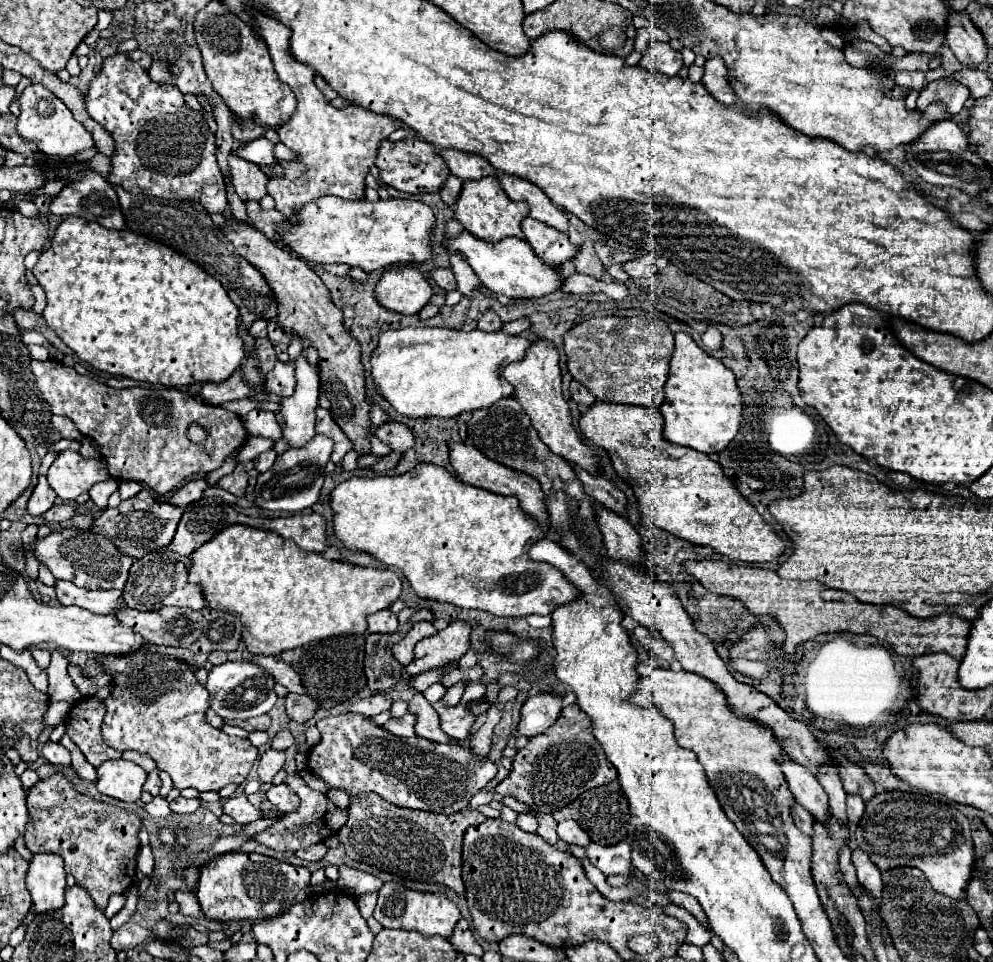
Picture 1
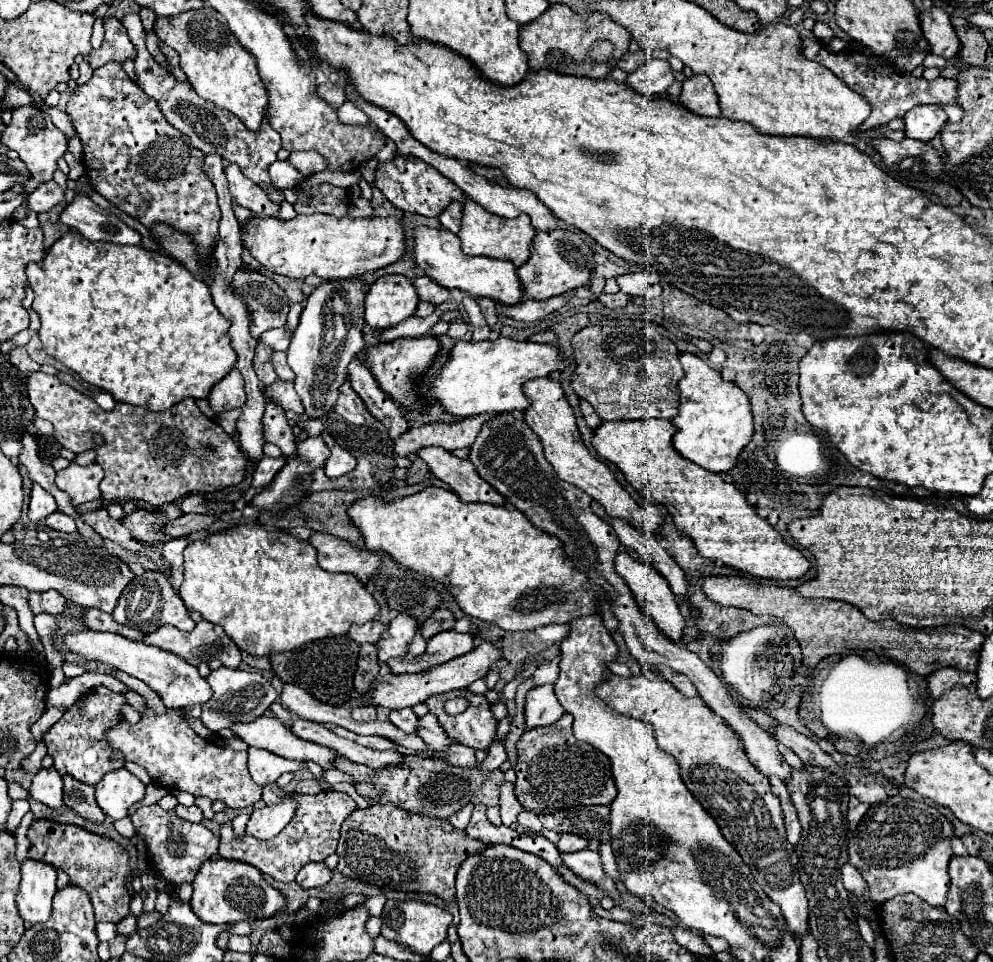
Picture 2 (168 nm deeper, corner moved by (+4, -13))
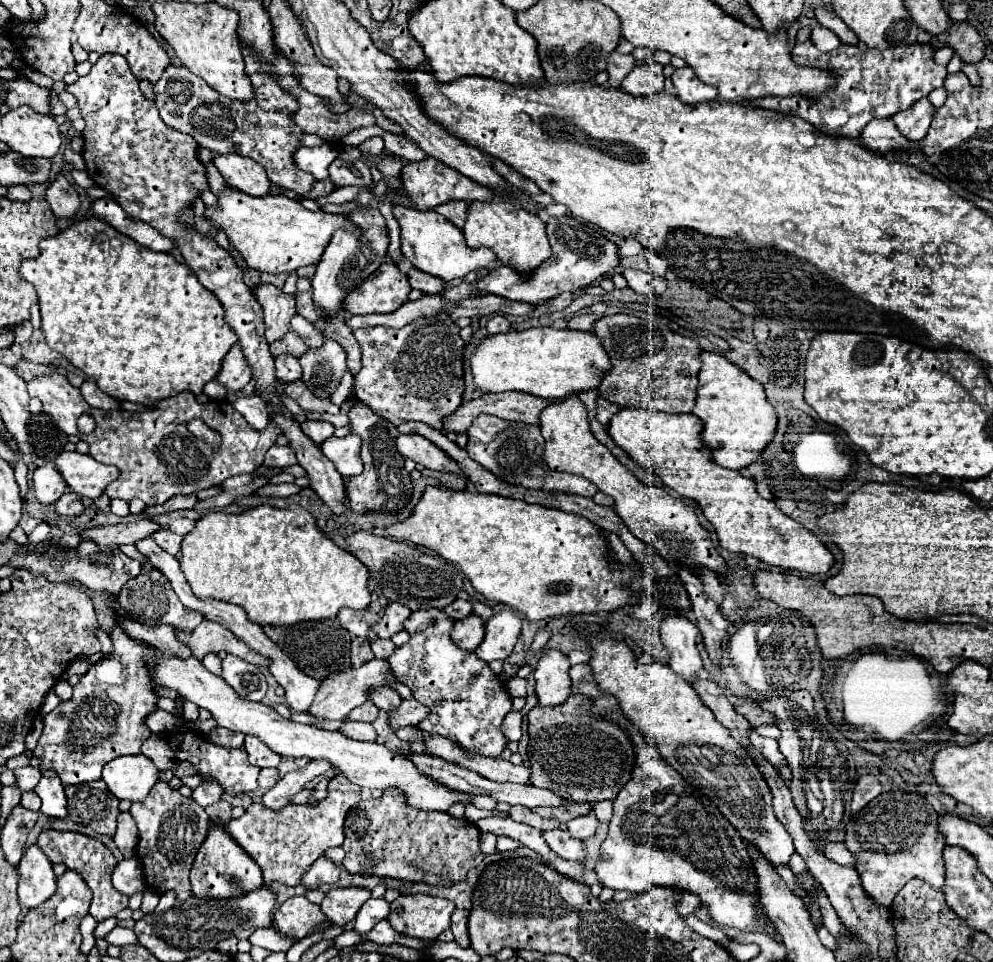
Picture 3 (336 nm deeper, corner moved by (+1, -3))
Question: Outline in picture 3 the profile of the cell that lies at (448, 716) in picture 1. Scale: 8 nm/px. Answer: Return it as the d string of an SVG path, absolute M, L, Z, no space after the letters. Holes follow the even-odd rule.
M403 699L403 703L389 713L389 725L393 731L405 725L417 725L427 717L427 711L429 707L423 707L417 699Z

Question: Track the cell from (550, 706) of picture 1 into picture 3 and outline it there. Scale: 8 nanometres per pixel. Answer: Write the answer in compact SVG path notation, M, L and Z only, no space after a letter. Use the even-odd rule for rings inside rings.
M551 649L545 651L535 667L535 693L539 705L555 707L561 705L571 693L567 655Z

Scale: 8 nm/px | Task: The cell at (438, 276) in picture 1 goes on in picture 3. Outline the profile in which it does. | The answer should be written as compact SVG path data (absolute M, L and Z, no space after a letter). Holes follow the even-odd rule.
M415 267L407 273L407 277L409 277L411 287L419 289L423 293L441 293L443 287L445 287L445 283L441 279L435 279L433 275L427 275L427 273L423 273L423 271L415 269Z

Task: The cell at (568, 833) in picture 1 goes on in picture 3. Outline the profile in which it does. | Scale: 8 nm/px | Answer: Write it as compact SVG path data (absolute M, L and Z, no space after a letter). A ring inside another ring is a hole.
M583 815L583 817L571 819L571 821L567 823L567 831L569 831L571 837L575 837L575 839L587 839L587 837L591 837L591 835L595 833L597 825L599 825L599 823L597 823L595 815Z

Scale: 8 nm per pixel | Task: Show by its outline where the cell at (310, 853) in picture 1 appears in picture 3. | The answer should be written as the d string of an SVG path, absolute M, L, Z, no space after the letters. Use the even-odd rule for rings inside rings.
M321 855L301 879L301 885L307 889L317 889L321 885L333 885L339 879L339 867L325 855Z

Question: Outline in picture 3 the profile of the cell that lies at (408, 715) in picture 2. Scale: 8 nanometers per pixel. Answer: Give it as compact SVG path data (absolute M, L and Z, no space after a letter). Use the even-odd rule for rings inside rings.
M377 687L375 691L369 693L369 699L371 699L379 709L383 709L383 711L387 711L387 713L393 711L395 707L399 707L399 703L403 701L397 691L387 689L387 687Z

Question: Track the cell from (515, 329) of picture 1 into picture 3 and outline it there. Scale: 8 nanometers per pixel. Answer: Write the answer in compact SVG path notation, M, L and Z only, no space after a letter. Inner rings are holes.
M591 313L591 315L575 315L573 319L567 321L567 327L569 327L569 329L577 329L577 331L579 331L579 329L581 329L581 331L589 331L589 329L591 329L591 323L597 321L597 319L599 319L599 317L593 315L593 313Z

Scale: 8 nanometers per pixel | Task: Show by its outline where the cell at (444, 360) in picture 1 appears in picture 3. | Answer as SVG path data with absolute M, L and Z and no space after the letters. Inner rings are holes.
M525 329L485 337L471 353L473 385L481 393L521 391L547 401L563 399L577 391L593 389L611 369L599 339L587 331L571 329Z

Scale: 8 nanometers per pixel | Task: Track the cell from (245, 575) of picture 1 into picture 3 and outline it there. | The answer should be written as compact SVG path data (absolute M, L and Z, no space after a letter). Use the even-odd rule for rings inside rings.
M261 505L261 507L255 507L255 509L249 509L245 513L239 513L239 515L233 515L233 513L223 513L223 511L211 511L211 513L205 513L199 521L197 521L197 527L185 535L183 543L181 543L181 557L179 557L179 563L183 559L183 575L191 587L191 591L201 597L201 599L217 599L217 601L225 601L225 603L233 603L233 605L239 605L245 609L247 617L257 623L257 625L271 625L271 627L289 627L289 625L295 625L295 623L303 623L303 621L317 621L317 619L331 619L331 617L337 617L337 613L343 609L343 607L349 607L349 609L367 609L369 603L371 603L371 593L367 589L367 579L369 579L369 571L367 567L357 559L353 557L351 553L343 551L341 547L337 547L331 539L327 539L315 525L315 519L311 517L309 511L301 509L299 505L291 505L287 509L275 509L275 507L269 507L269 505Z

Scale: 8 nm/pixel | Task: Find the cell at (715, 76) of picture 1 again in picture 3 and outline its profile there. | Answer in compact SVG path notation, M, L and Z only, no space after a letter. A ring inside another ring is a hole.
M683 67L683 69L675 69L675 73L671 75L673 85L677 89L677 97L687 103L687 105L695 105L695 103L711 103L717 99L717 91L715 87L703 83L695 71L691 71L691 67Z

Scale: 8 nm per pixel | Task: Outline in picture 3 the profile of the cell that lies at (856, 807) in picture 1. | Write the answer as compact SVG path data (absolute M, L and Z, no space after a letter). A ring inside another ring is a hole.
M863 775L859 777L859 781L855 783L853 789L853 801L851 801L851 811L859 813L871 799L875 799L881 793L881 783L877 781L877 777L873 775Z

